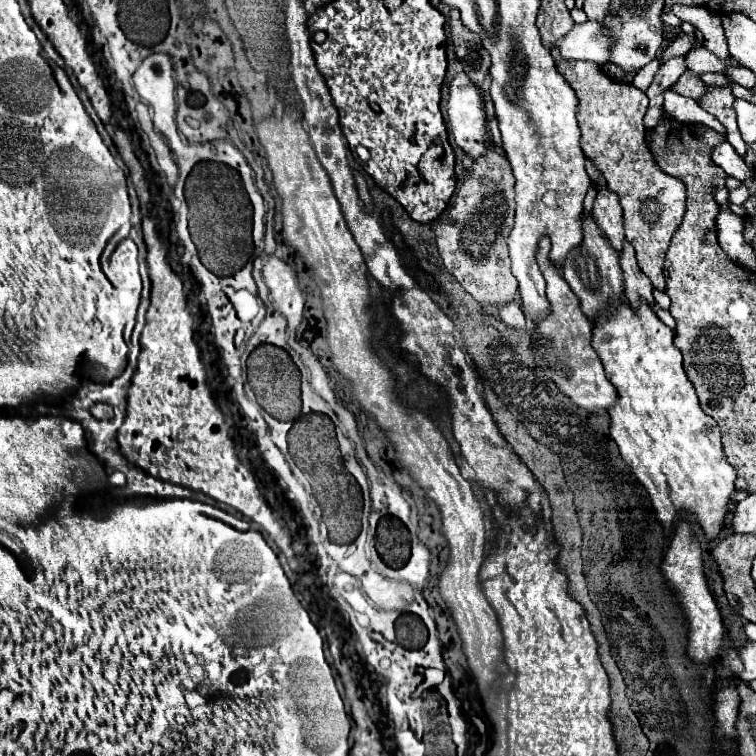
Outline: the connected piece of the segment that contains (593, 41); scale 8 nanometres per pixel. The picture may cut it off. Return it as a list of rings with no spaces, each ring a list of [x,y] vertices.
[[[581,23],[575,25],[569,35],[557,41],[561,55],[565,59],[585,59],[595,63],[609,63],[613,39],[605,33],[603,23]]]

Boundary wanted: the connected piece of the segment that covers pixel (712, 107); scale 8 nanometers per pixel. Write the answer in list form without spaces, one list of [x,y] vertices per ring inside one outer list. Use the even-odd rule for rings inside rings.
[[[707,87],[707,93],[699,99],[699,105],[715,115],[727,129],[727,141],[733,145],[734,149],[745,157],[747,153],[747,143],[741,139],[741,133],[737,129],[735,121],[735,111],[733,111],[733,93],[729,87]]]

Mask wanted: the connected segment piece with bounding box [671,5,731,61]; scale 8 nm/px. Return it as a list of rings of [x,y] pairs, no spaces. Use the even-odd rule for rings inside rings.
[[[673,5],[671,9],[677,17],[691,23],[695,29],[699,29],[703,33],[703,39],[705,39],[703,47],[707,51],[717,55],[721,61],[731,59],[731,55],[725,47],[727,39],[725,39],[725,33],[723,33],[723,23],[721,23],[721,17],[715,11],[709,11],[705,7],[685,7],[685,5]]]

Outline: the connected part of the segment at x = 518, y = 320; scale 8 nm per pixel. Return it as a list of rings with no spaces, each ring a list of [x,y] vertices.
[[[509,303],[505,307],[499,307],[499,315],[507,323],[507,327],[511,327],[515,331],[525,331],[525,315],[523,315],[519,303]]]

